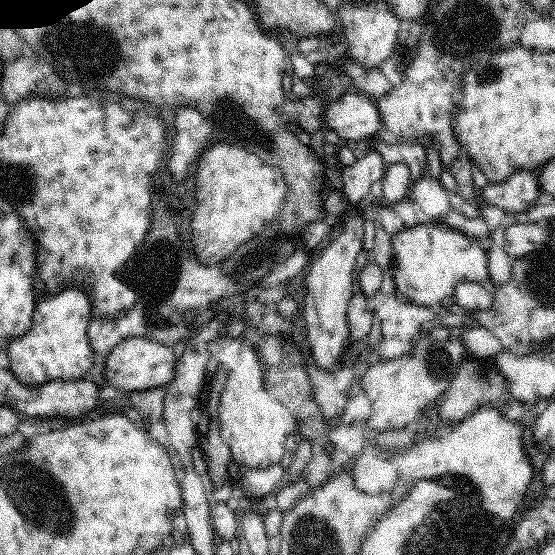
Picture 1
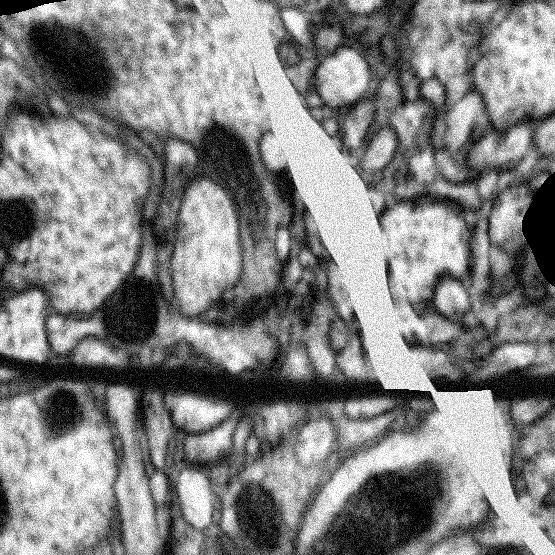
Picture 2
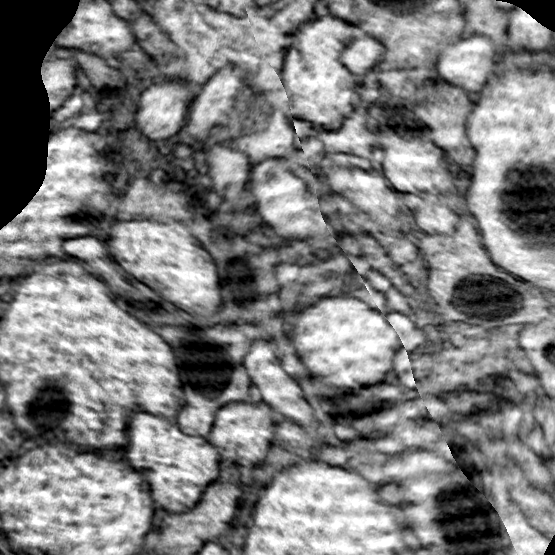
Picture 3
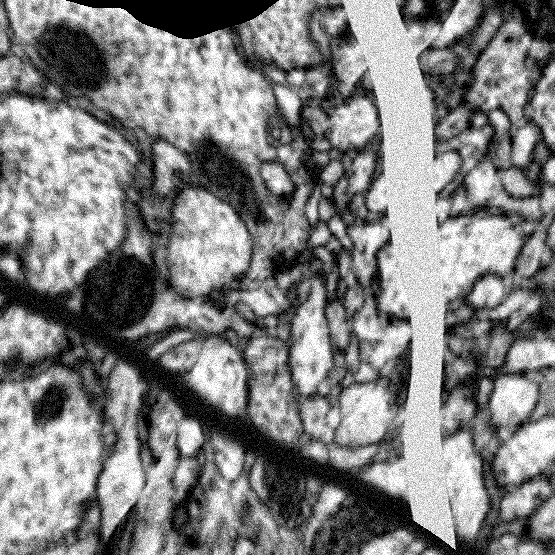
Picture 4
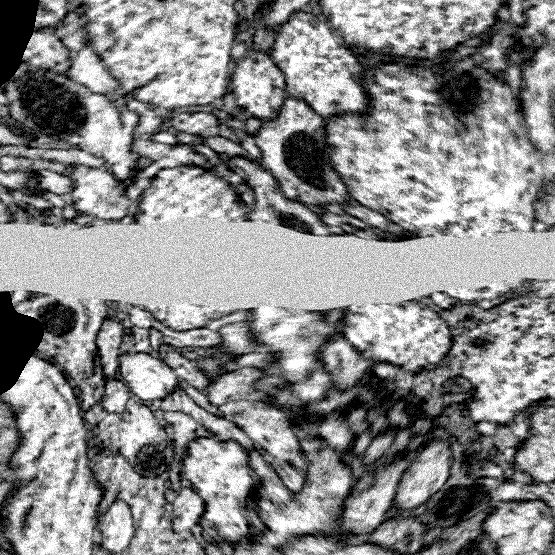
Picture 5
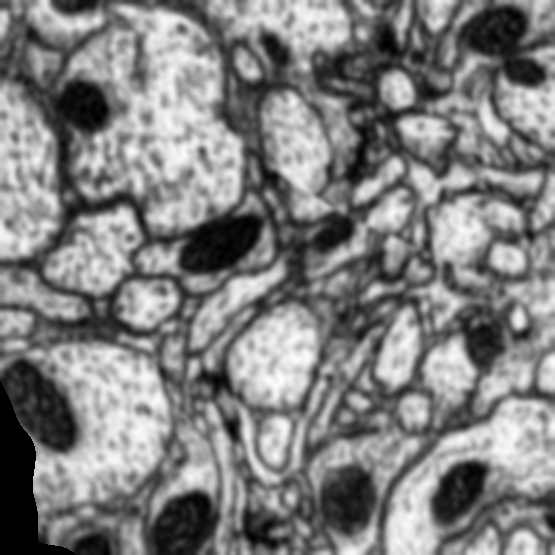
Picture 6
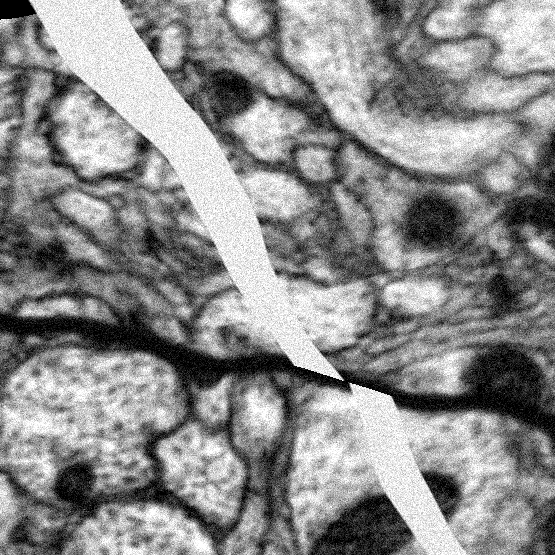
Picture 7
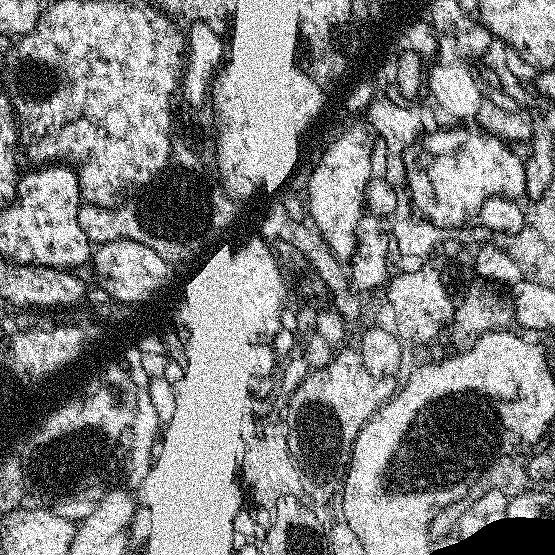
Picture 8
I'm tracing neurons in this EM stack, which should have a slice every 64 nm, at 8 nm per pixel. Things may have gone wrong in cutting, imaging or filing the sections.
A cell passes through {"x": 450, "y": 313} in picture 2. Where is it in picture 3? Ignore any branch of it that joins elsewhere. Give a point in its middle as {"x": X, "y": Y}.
{"x": 362, "y": 55}

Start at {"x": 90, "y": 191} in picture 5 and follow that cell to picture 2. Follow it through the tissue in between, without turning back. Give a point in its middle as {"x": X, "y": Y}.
{"x": 211, "y": 448}

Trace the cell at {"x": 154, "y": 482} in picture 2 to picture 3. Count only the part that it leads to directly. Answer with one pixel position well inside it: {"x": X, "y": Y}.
{"x": 450, "y": 398}

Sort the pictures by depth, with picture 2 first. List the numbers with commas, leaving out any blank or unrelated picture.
2, 4, 1, 8, 3, 6, 7, 5

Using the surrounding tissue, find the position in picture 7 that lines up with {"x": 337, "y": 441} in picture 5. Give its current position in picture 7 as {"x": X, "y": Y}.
{"x": 43, "y": 232}

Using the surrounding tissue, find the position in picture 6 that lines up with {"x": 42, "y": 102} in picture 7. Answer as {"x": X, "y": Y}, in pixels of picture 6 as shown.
{"x": 506, "y": 185}

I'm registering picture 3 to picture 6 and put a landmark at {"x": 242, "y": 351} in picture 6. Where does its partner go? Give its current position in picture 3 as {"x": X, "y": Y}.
{"x": 324, "y": 369}

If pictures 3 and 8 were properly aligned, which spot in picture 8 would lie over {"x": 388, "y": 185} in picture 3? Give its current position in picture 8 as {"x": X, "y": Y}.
{"x": 387, "y": 285}

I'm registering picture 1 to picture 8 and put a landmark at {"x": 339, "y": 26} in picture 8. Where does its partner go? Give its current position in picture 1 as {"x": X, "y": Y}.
{"x": 273, "y": 102}

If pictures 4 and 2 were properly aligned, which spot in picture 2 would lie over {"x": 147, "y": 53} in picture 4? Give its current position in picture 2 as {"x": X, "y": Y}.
{"x": 146, "y": 46}

